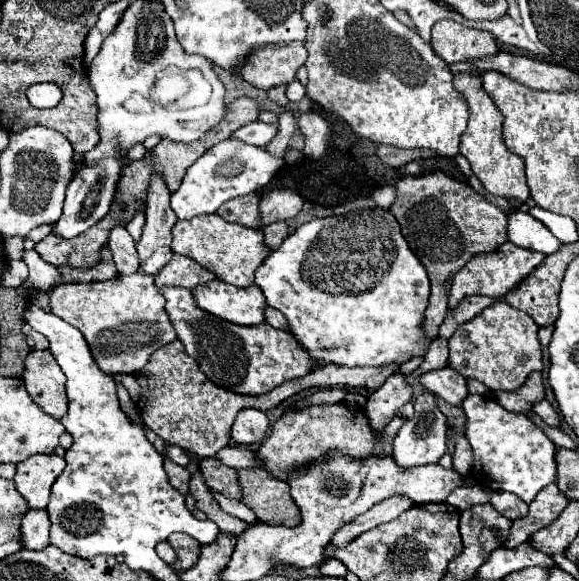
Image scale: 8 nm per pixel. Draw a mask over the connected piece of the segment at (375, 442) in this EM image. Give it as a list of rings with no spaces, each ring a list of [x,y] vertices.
[[[321,404],[321,406],[309,406],[303,410],[297,410],[289,416],[281,416],[269,434],[269,438],[257,448],[257,456],[265,460],[269,474],[273,474],[279,480],[285,480],[287,474],[297,468],[305,466],[311,460],[321,458],[327,450],[339,450],[353,458],[365,458],[369,454],[391,454],[389,446],[393,444],[395,434],[405,424],[405,420],[413,416],[413,404],[405,404],[399,408],[391,424],[385,428],[383,438],[373,438],[367,418],[363,416],[361,408],[347,408],[345,404]]]

